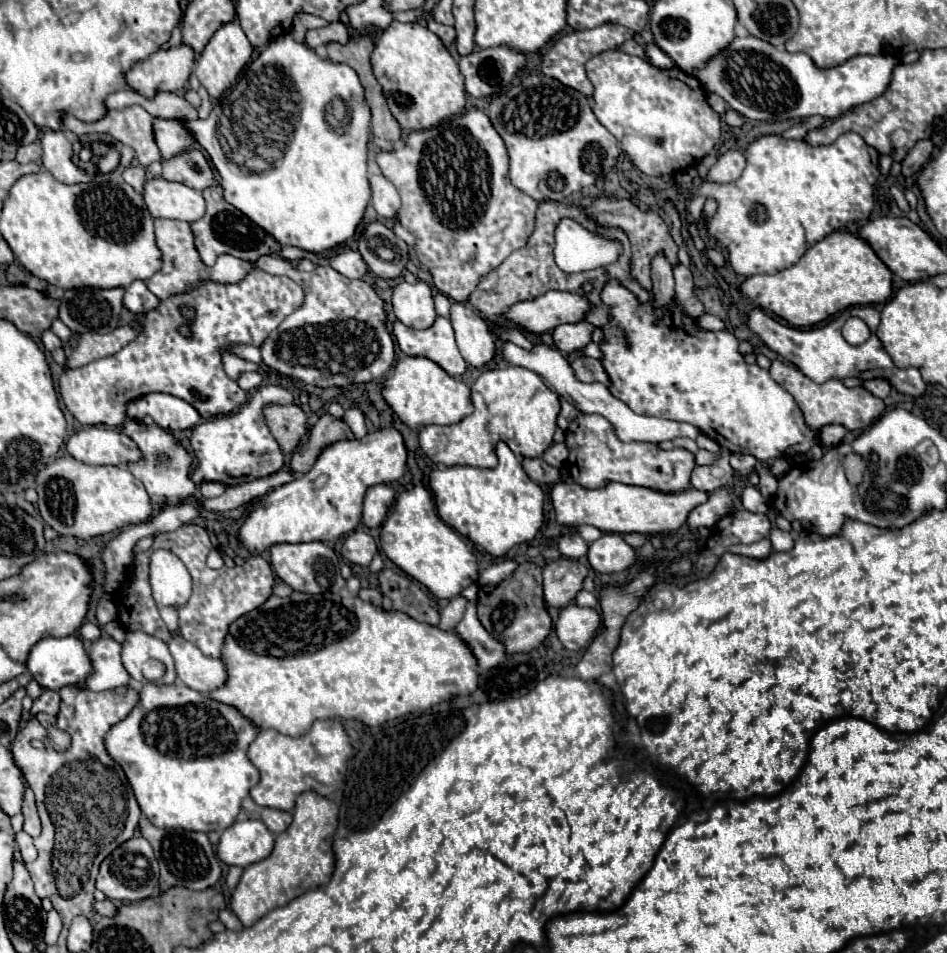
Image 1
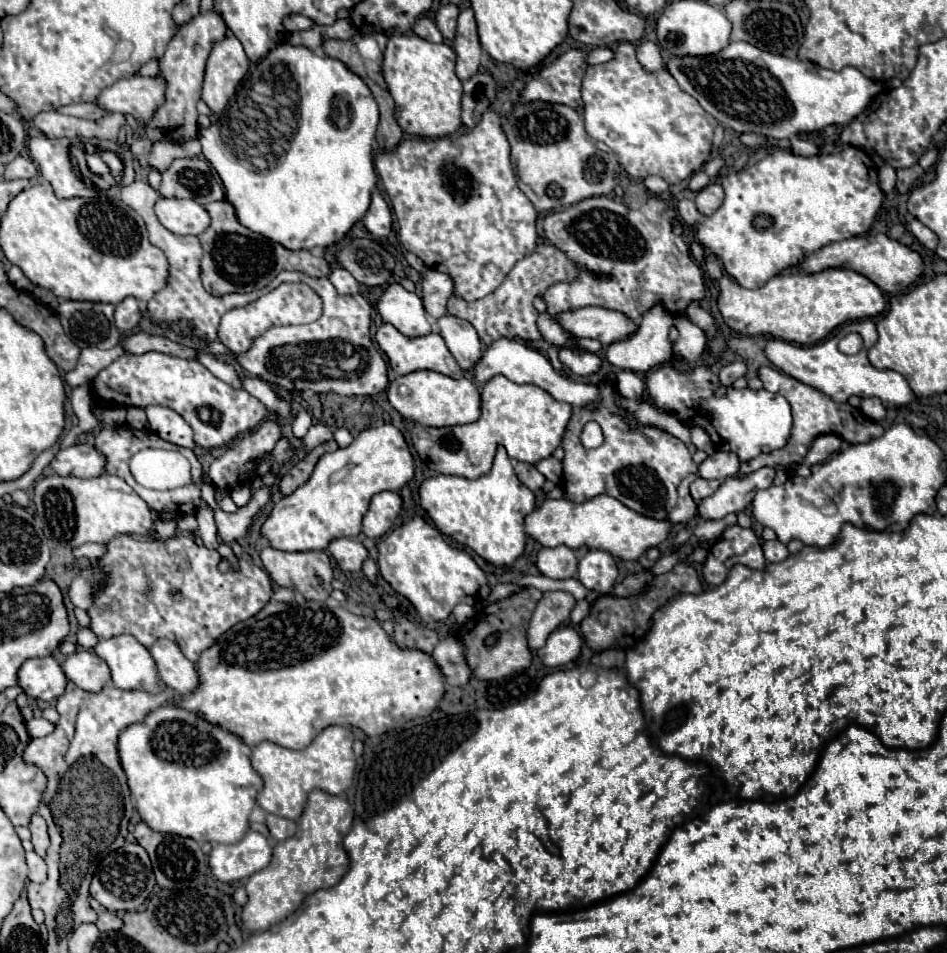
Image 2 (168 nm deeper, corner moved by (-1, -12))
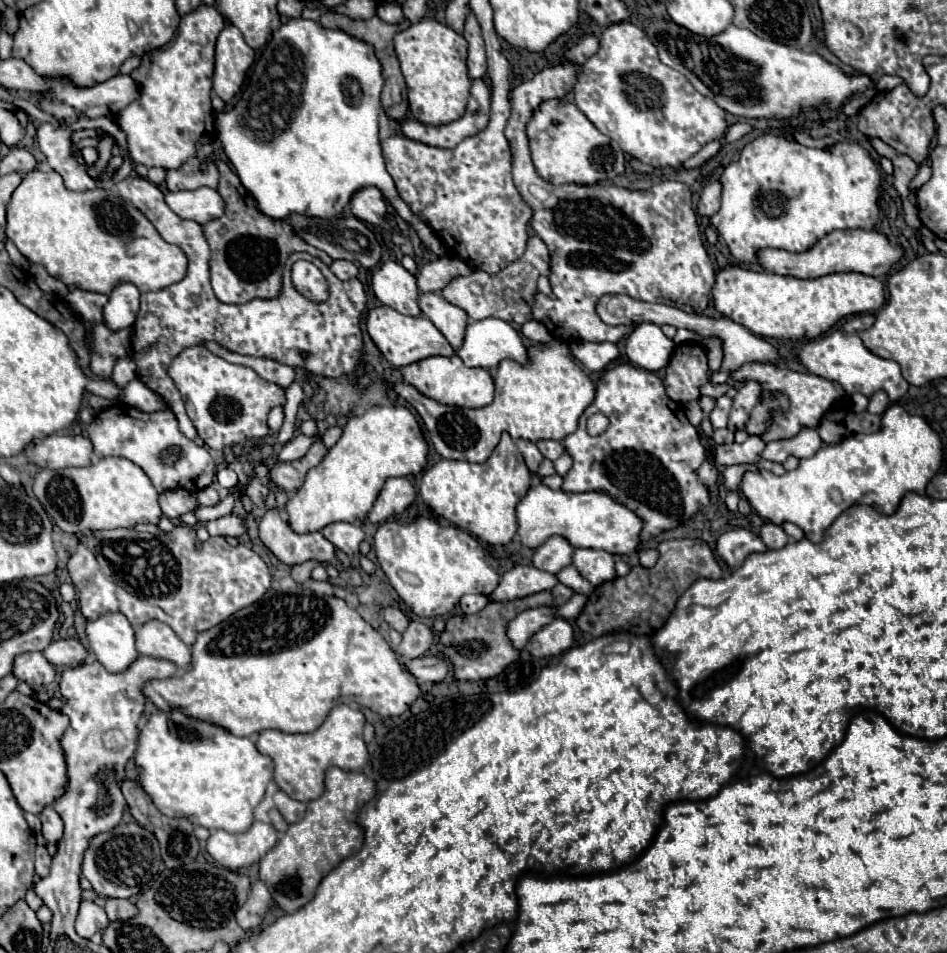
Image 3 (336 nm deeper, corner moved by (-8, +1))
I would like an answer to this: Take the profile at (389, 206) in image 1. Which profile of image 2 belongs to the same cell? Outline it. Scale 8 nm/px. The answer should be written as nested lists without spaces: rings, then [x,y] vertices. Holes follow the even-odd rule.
[[[377,189],[371,191],[371,207],[369,207],[367,215],[363,217],[363,223],[365,223],[367,231],[375,237],[383,237],[383,235],[391,233],[393,215],[391,215],[387,201],[383,199],[383,195]]]

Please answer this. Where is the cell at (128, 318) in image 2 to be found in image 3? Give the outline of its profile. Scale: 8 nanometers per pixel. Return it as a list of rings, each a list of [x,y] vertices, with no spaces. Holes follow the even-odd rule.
[[[128,282],[118,284],[108,296],[108,304],[102,310],[106,328],[118,332],[122,328],[132,326],[138,314],[138,300],[140,300],[140,292],[134,284]]]

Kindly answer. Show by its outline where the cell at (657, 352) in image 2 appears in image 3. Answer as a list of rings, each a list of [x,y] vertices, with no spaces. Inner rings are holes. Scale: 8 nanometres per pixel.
[[[640,324],[636,330],[626,338],[626,356],[632,364],[656,372],[664,368],[672,356],[674,342],[664,336],[660,326],[656,324]]]

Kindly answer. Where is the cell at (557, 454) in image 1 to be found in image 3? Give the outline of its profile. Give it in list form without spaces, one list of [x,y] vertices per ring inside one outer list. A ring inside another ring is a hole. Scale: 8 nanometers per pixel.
[[[540,440],[536,446],[538,446],[538,450],[542,452],[542,456],[548,458],[548,460],[552,460],[552,462],[554,462],[556,458],[560,458],[562,452],[564,452],[562,444],[556,442],[556,440]]]

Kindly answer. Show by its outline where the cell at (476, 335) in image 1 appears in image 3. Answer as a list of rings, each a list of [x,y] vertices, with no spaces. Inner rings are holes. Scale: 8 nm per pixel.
[[[426,292],[418,296],[418,306],[422,314],[444,334],[444,338],[454,346],[462,346],[466,330],[466,312],[450,302],[446,302],[438,292]]]

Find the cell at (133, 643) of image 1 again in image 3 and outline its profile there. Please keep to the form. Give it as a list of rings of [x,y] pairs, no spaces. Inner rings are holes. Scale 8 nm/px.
[[[106,612],[86,624],[88,648],[108,672],[126,670],[136,658],[134,628],[120,612]]]

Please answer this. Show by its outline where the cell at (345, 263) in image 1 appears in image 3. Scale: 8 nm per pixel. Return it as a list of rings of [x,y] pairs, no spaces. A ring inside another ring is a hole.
[[[334,260],[330,264],[330,270],[340,280],[352,280],[358,276],[358,268],[354,266],[354,262],[348,262],[348,260]]]

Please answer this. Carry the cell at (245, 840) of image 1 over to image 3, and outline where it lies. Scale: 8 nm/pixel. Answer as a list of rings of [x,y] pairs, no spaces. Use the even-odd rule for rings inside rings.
[[[254,822],[244,834],[228,834],[224,830],[212,830],[206,840],[208,854],[228,870],[240,870],[256,864],[278,840],[278,832],[272,824]]]

